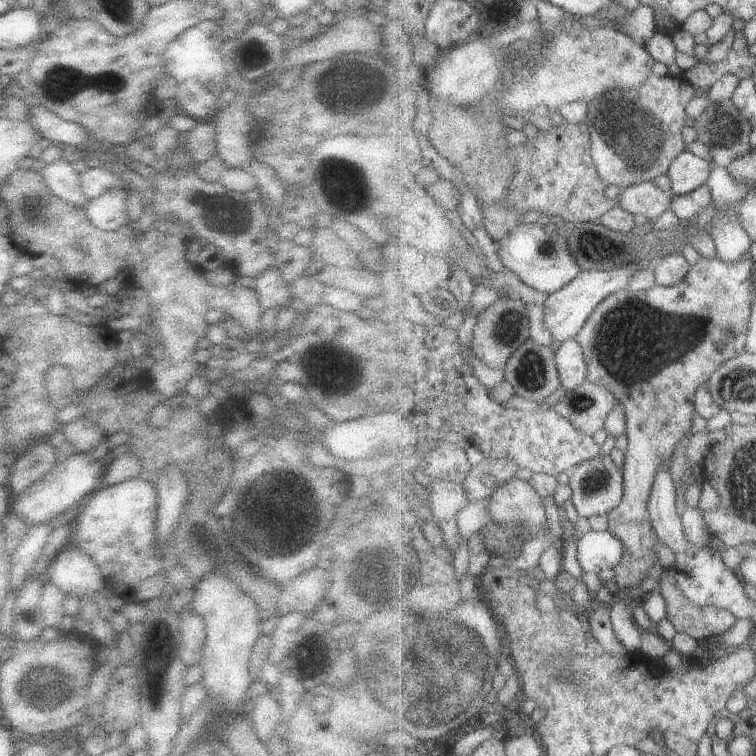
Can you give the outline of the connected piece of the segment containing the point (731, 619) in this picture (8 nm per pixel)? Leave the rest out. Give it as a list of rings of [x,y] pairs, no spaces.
[[[666,571],[661,578],[661,593],[668,601],[668,617],[679,633],[693,636],[697,641],[718,636],[736,626],[738,617],[731,610],[712,606],[698,606],[690,602],[690,598],[678,582]]]

